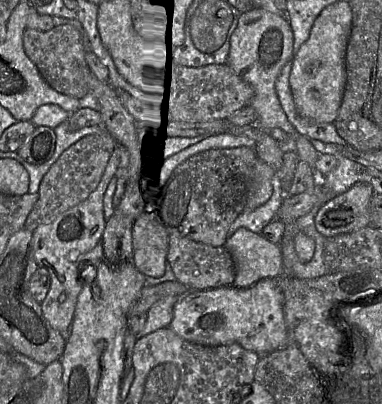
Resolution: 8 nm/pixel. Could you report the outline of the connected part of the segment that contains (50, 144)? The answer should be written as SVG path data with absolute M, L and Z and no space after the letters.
M39 126L35 128L17 152L27 162L33 165L40 165L51 158L55 145L54 129Z

